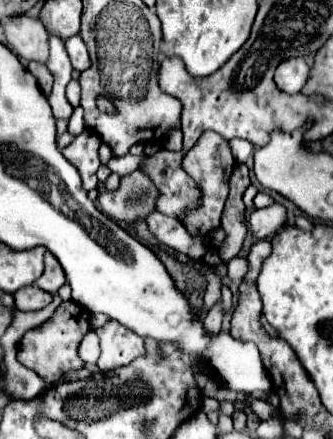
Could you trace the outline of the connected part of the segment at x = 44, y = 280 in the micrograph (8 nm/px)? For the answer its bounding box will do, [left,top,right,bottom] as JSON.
[35,251,65,295]

